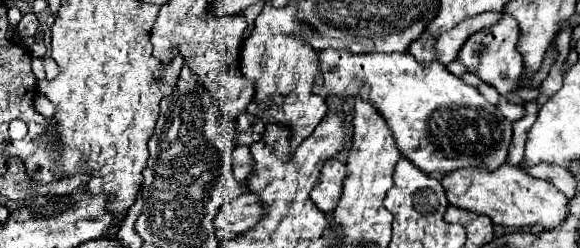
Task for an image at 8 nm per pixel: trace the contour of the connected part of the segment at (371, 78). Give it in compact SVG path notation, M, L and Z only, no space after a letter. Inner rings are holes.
M319 50L321 76L323 82L313 86L313 94L319 96L359 96L365 102L371 102L377 112L385 118L395 144L403 158L411 160L419 170L427 174L449 174L459 168L487 166L495 170L505 164L509 154L509 144L513 138L513 124L499 114L499 110L489 104L473 86L461 82L461 78L451 76L443 64L421 66L411 54L351 54L349 50Z

